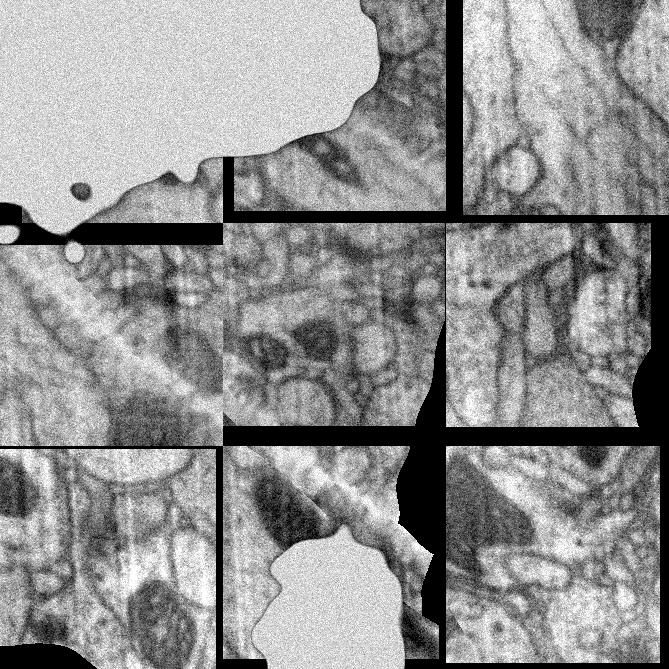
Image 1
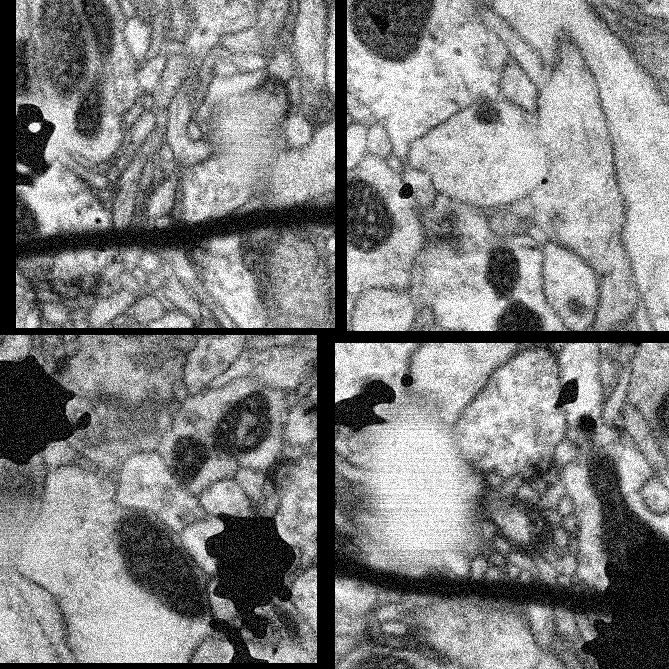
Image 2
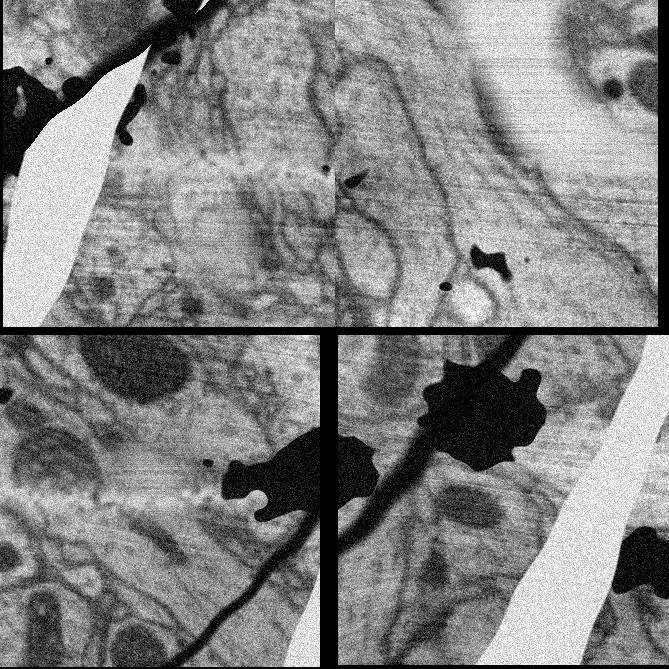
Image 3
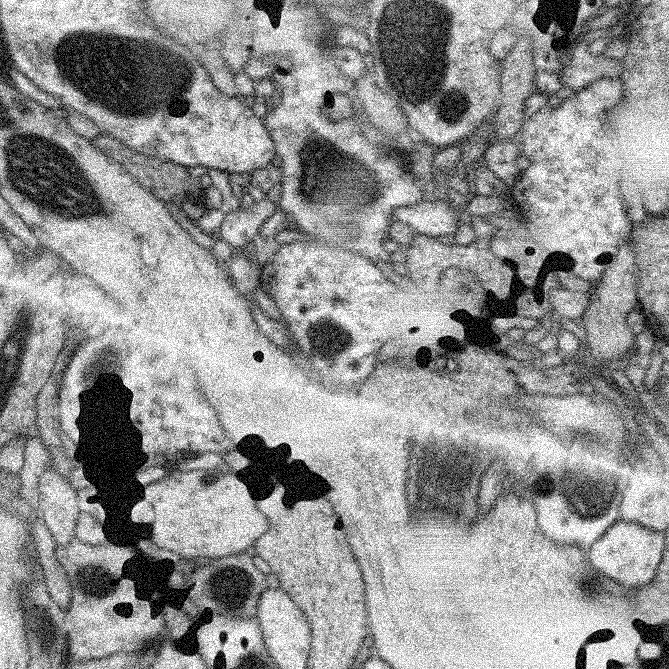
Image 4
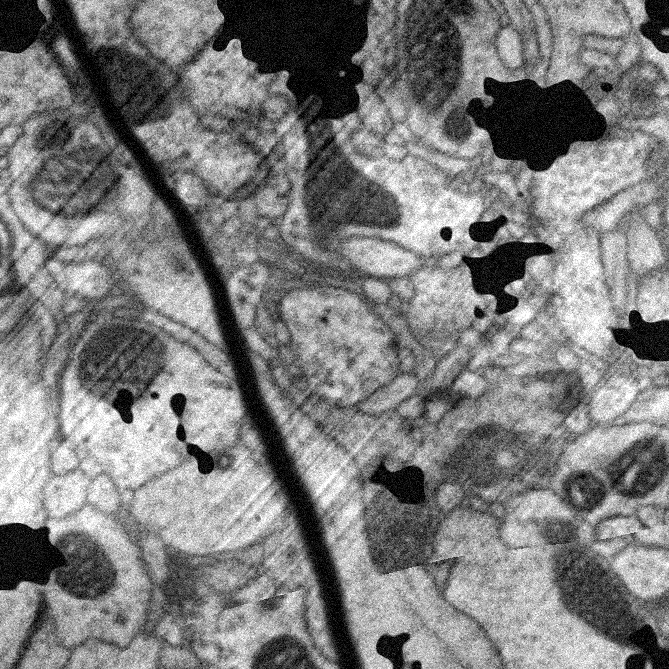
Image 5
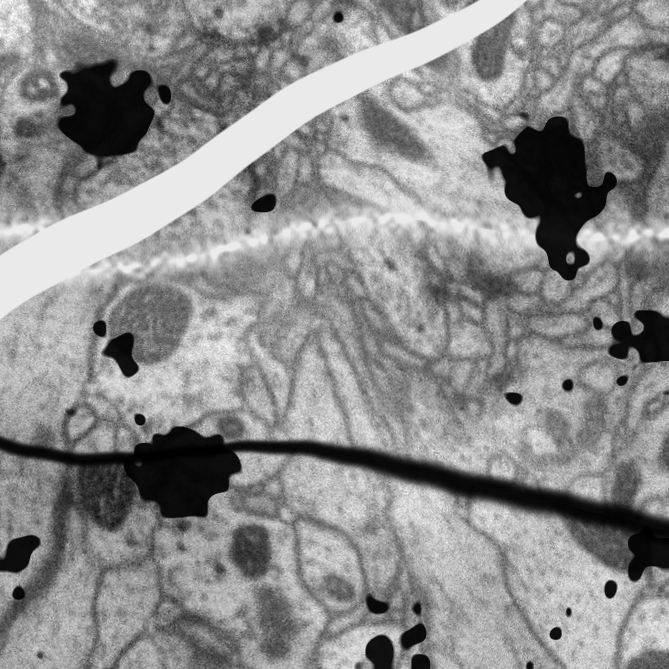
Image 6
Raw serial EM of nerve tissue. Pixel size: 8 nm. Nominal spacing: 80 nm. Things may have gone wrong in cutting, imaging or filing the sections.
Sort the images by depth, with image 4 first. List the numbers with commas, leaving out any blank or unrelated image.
4, 3, 1, 5, 2, 6

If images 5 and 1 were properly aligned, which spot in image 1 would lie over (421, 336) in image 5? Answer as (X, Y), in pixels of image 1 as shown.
(557, 649)

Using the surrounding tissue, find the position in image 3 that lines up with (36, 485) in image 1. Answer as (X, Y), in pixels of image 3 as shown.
(499, 501)

